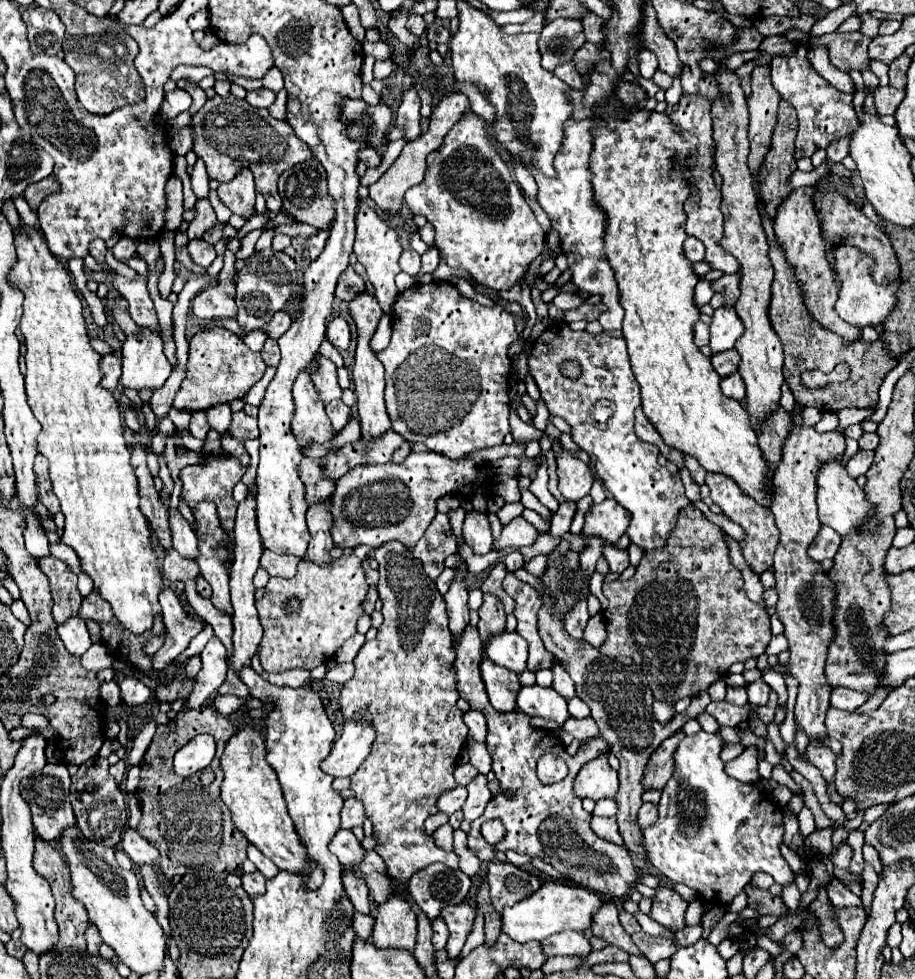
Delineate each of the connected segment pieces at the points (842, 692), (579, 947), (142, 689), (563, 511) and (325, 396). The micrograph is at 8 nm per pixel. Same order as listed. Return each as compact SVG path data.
M838 687L838 689L832 691L830 705L832 705L832 707L846 709L846 711L854 711L854 709L860 707L866 699L868 699L868 695L864 695L864 693L850 691L850 689L844 689L844 687Z
M564 931L552 935L546 941L542 941L542 947L548 956L586 956L592 951L584 933L578 931Z
M126 677L122 681L118 681L118 687L120 687L120 697L126 705L130 707L138 707L138 705L144 705L150 701L152 697L152 689L148 685L144 685L140 679L136 677Z
M572 501L562 503L560 509L558 509L558 511L554 513L554 517L552 517L552 525L550 525L548 535L554 537L554 539L560 539L562 535L566 535L568 529L570 529L570 523L572 523L574 511L576 511L576 503L572 503Z
M320 357L318 367L314 371L316 371L316 375L314 375L314 379L316 379L316 391L318 391L320 399L324 403L328 403L332 399L340 399L342 397L342 389L338 385L336 365L330 359Z

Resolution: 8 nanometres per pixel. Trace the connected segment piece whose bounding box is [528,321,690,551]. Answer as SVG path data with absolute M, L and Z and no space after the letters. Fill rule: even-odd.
M554 321L536 339L528 367L548 411L560 415L572 427L572 439L590 455L590 465L602 485L632 513L626 531L630 543L642 551L662 549L676 527L678 511L688 507L690 501L684 497L680 475L670 473L658 463L658 447L640 441L634 433L634 409L640 405L640 385L630 369L626 341L606 333L590 335L588 331L572 331L566 323ZM566 361L580 363L582 371L576 379L562 375Z

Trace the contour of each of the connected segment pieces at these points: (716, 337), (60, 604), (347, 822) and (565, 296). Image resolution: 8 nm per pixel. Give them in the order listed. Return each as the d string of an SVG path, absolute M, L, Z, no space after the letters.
M718 307L714 311L712 323L710 323L710 347L712 353L720 353L726 349L732 349L738 341L740 333L744 333L744 325L740 317L736 315L734 307Z
M56 557L40 559L40 569L48 575L52 585L52 614L57 625L78 615L82 595L76 587L76 575Z
M346 799L342 813L340 813L340 827L342 829L352 829L358 823L362 823L366 817L364 813L364 805L358 799Z
M560 293L556 299L554 299L554 305L558 309L574 309L578 305L582 305L582 297L580 295L574 295L574 293Z

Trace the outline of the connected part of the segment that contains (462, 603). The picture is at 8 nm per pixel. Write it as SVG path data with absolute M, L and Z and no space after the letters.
M460 563L458 569L462 573L454 579L454 583L450 585L448 593L444 595L444 599L446 599L446 611L448 611L448 619L450 619L448 627L450 627L450 631L456 637L460 637L462 631L468 627L468 605L466 605L468 591L466 591L466 585L464 585L464 569L466 569L466 565Z

